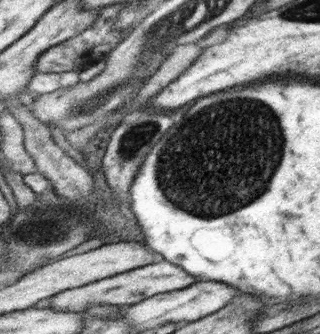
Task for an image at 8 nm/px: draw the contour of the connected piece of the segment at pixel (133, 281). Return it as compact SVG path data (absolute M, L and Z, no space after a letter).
M160 258L151 264L140 266L133 270L126 270L121 274L114 274L113 276L51 295L47 297L47 300L49 300L47 306L53 310L84 313L88 306L108 304L120 307L123 304L133 305L155 294L168 293L175 289L184 289L195 281L196 278L180 266L175 266L173 263Z

